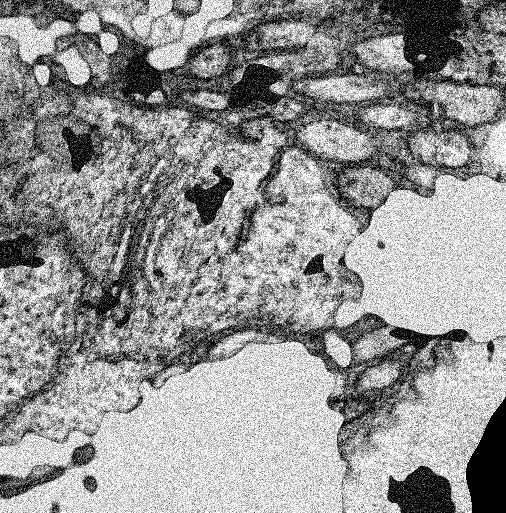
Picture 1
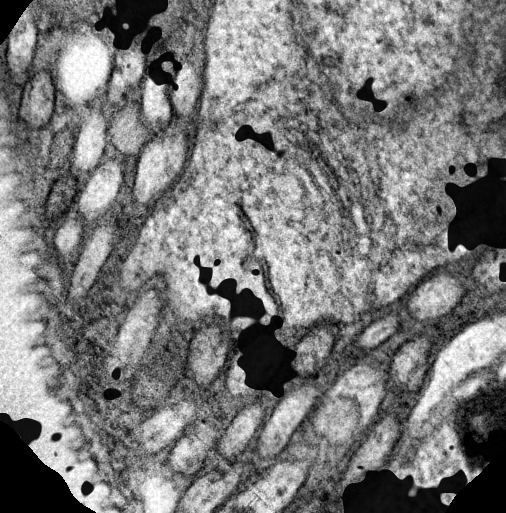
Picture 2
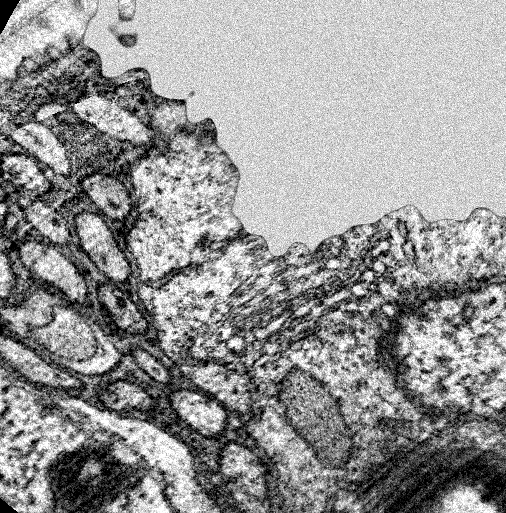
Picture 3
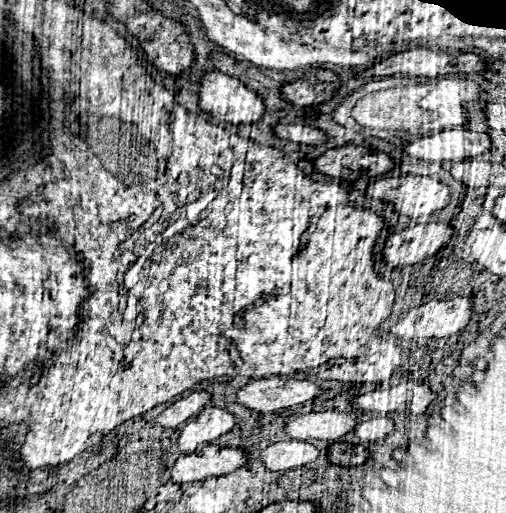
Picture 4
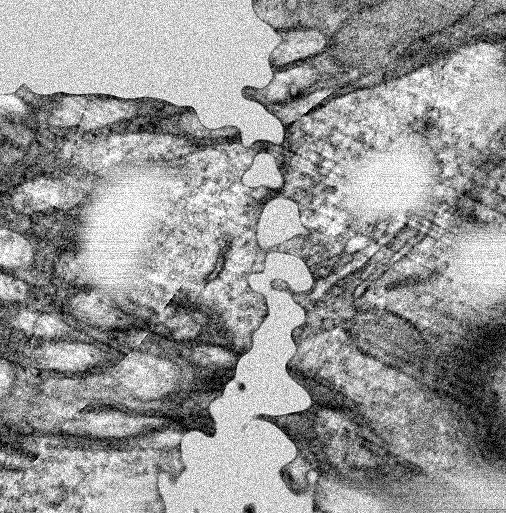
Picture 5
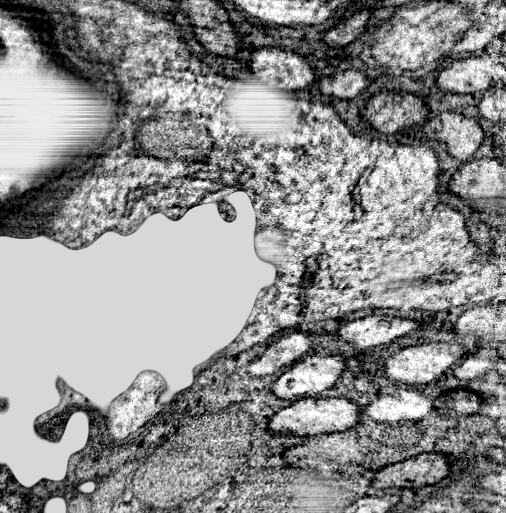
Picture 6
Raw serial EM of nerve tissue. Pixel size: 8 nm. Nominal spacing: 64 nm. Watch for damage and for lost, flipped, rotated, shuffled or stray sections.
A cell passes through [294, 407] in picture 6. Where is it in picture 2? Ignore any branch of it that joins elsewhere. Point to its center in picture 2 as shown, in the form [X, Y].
[127, 75]

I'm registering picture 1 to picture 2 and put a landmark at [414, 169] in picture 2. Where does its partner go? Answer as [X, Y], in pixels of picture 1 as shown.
[84, 188]

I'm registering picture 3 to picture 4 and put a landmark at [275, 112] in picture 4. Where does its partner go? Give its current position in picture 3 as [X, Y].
[151, 384]

